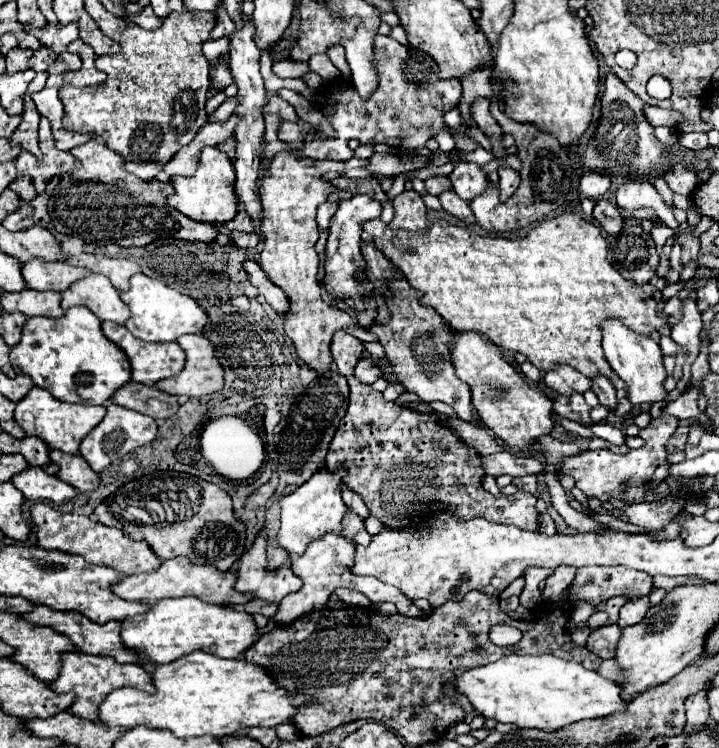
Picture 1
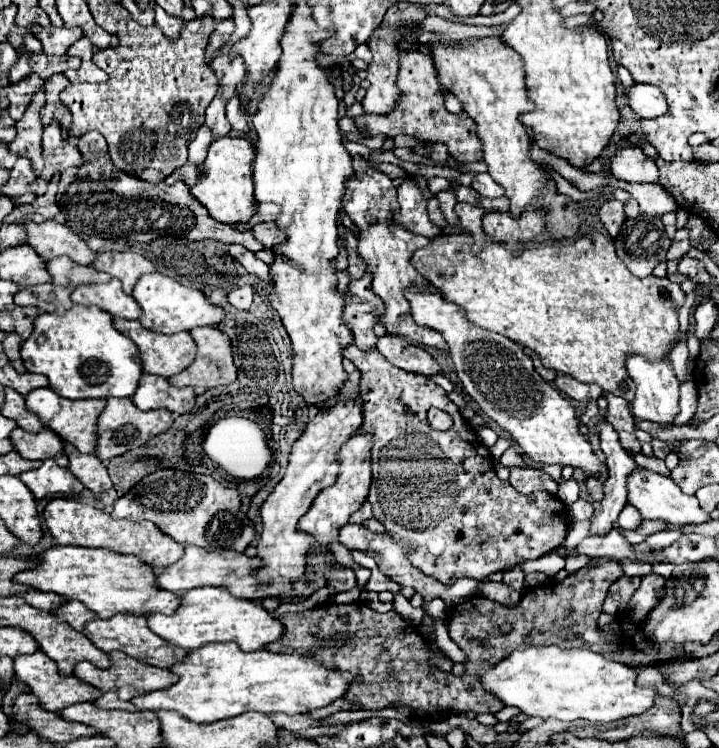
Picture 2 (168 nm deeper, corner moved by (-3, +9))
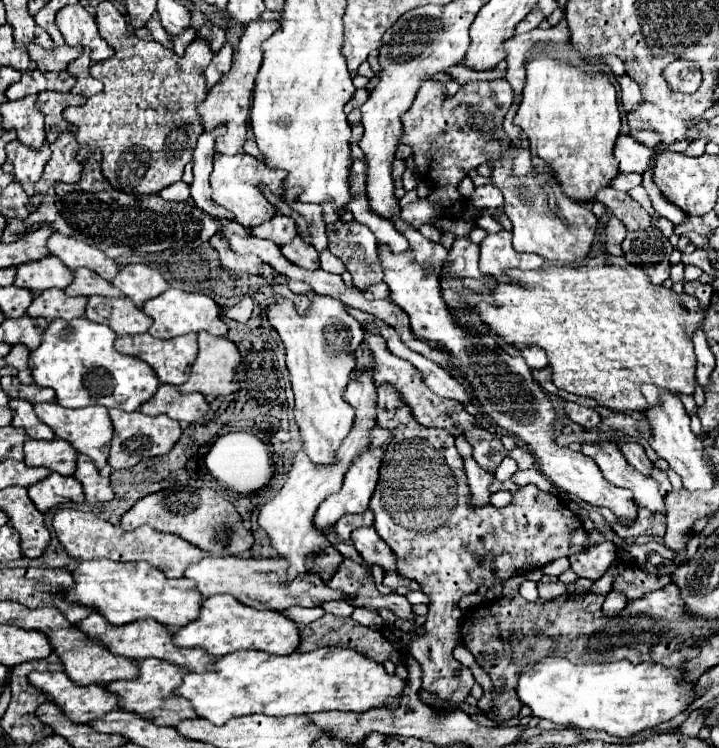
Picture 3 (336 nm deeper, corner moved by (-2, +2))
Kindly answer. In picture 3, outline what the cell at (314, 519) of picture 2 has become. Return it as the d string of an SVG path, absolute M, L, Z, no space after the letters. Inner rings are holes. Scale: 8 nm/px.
M374 428L372 430L372 444L368 446L368 450L364 450L364 454L358 454L354 460L352 460L352 466L348 468L348 474L344 476L344 484L342 484L342 490L338 494L332 494L328 496L318 512L316 512L316 528L324 530L326 526L334 526L344 514L364 514L368 510L368 502L374 494L374 488L376 488L376 482L378 482L378 470L380 470L380 462L382 462L382 456L386 452L386 446L392 442L392 432L390 430L384 430L384 428Z

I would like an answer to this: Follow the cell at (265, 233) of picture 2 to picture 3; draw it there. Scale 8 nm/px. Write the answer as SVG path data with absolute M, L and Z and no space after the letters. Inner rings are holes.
M296 236L290 244L282 246L282 254L300 268L306 268L306 270L320 268L320 254L312 246L308 246L300 236Z

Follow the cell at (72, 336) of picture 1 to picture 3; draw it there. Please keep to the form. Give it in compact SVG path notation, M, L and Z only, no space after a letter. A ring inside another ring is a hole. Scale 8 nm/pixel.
M74 318L70 324L66 320L52 320L48 328L44 330L42 344L30 354L30 370L34 376L34 382L38 386L52 388L56 392L56 402L64 408L84 408L90 404L100 404L106 408L118 408L126 412L136 412L146 400L150 400L158 386L160 380L156 378L154 370L142 362L140 358L134 356L124 356L114 350L114 340L116 332L110 330L104 324L96 324L88 318Z

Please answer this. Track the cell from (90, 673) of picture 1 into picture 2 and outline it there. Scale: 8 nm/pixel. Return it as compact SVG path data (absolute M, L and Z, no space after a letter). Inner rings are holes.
M111 651L109 661L111 661L109 669L99 669L89 661L79 661L79 663L75 663L75 671L73 671L75 677L79 677L85 683L91 683L93 687L97 687L101 691L101 697L97 701L93 701L95 707L101 707L101 709L125 709L125 703L129 703L131 697L165 689L177 681L177 677L173 673L169 673L169 669L145 665L137 659L127 657L123 651Z

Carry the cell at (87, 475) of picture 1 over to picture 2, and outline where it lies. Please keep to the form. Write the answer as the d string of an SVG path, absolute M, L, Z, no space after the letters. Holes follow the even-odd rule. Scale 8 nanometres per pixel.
M65 443L65 455L69 457L69 471L93 493L101 493L111 489L111 479L107 475L107 467L93 455L79 453L73 445Z

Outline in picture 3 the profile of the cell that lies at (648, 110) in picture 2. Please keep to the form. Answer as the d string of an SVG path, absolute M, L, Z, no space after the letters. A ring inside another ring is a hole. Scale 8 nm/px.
M624 74L624 76L618 78L618 86L620 86L624 110L626 112L636 110L636 106L640 104L640 88L638 88L638 84L628 74Z

